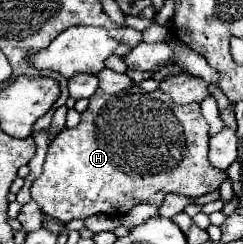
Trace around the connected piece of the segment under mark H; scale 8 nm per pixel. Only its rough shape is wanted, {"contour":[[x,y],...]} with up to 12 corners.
{"contour":[[96,90],[32,200],[68,224],[226,180],[200,104]]}

